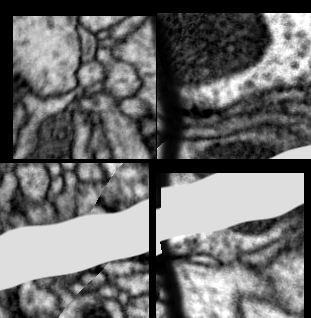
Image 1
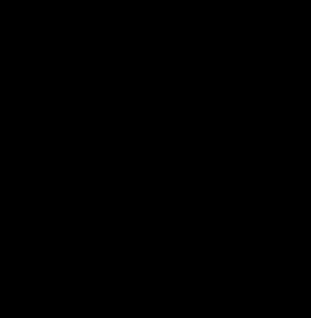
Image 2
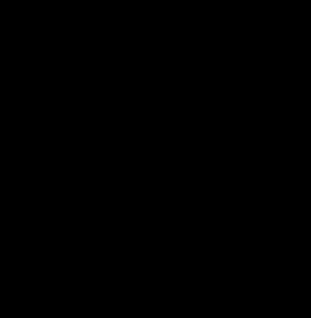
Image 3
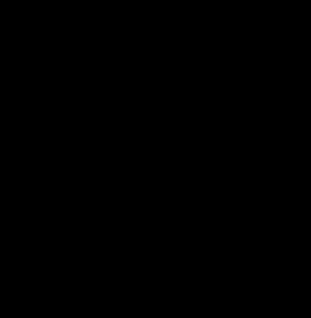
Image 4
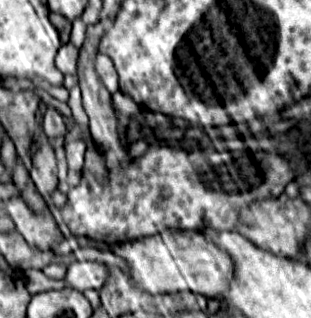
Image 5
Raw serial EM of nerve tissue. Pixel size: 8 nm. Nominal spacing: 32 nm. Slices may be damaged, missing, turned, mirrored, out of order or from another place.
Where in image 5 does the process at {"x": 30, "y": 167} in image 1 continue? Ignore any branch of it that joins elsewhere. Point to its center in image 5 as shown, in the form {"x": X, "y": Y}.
{"x": 45, "y": 165}

